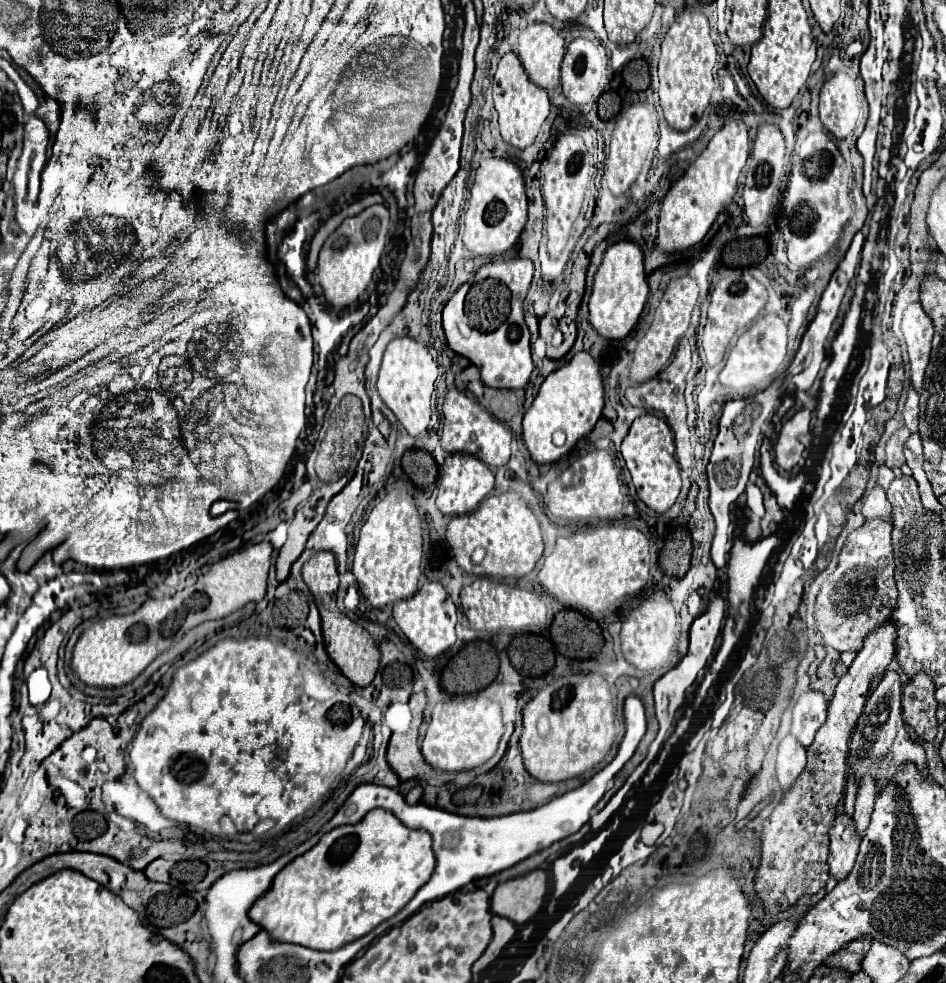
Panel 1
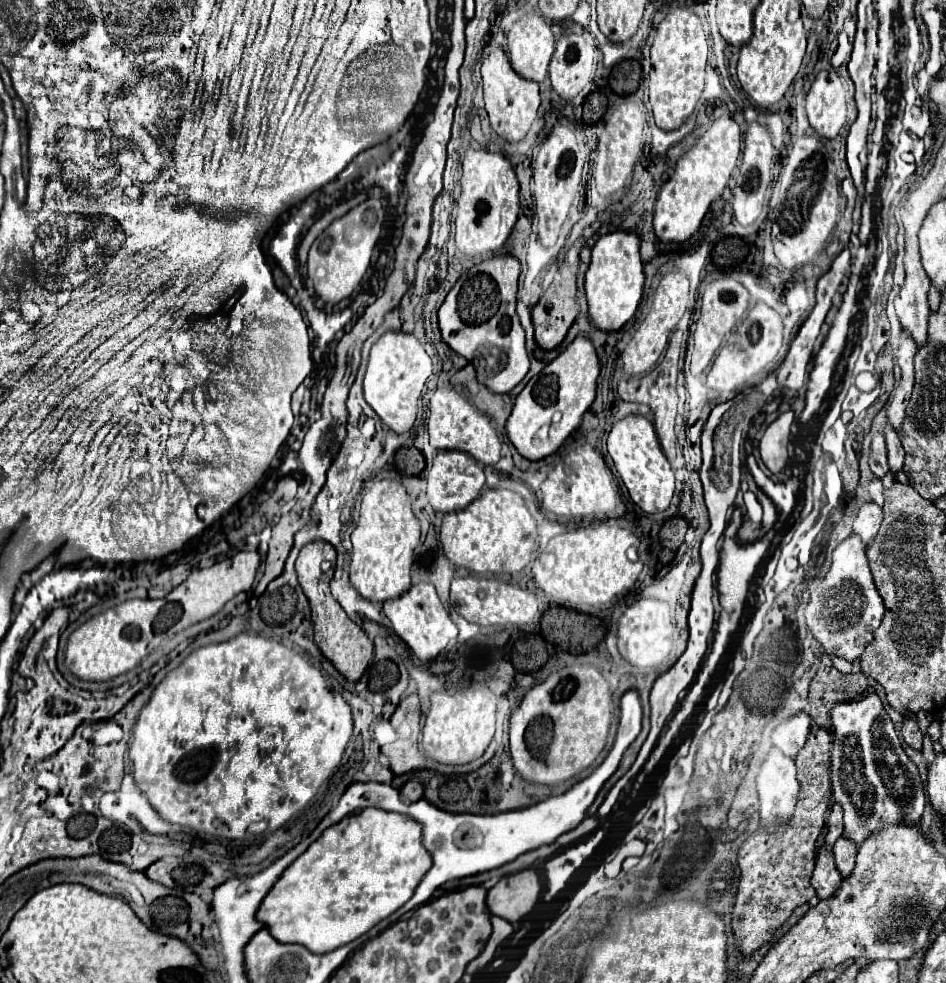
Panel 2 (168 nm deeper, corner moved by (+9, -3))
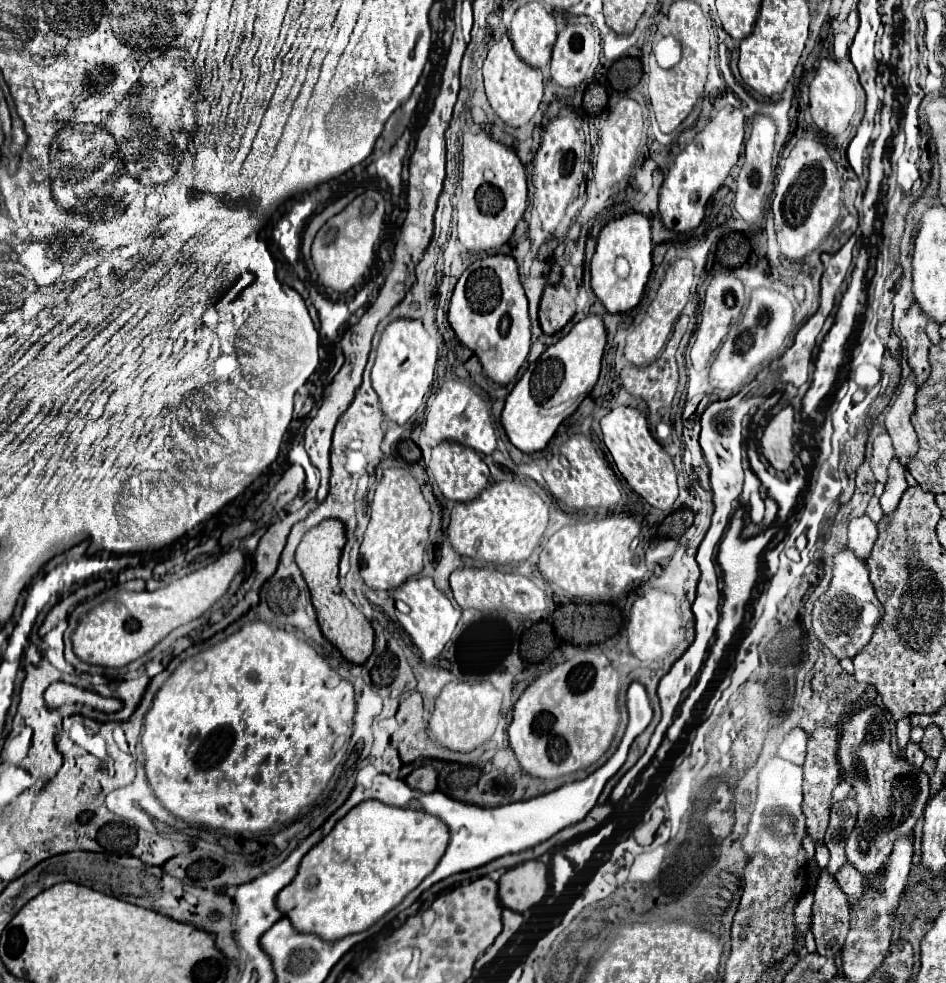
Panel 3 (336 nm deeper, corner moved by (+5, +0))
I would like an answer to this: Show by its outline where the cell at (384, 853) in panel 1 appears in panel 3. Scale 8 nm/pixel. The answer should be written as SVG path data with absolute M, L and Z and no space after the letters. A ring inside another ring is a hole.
M365 800L343 816L335 828L315 844L301 860L297 876L279 892L277 908L301 934L315 934L321 940L337 942L349 934L371 928L389 910L399 906L423 878L439 864L447 850L449 830L441 820L411 808L395 808L377 800Z

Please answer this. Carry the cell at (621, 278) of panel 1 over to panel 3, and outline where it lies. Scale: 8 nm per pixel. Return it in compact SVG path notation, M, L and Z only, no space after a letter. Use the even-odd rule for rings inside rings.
M627 214L619 220L609 222L597 240L597 250L595 256L591 260L591 286L595 296L599 298L599 302L605 306L605 310L609 314L623 314L633 310L645 290L645 284L649 280L649 272L651 272L651 252L653 252L653 242L651 242L651 224L649 218L643 214ZM617 256L625 256L631 272L625 280L617 278L613 266L615 266L615 258Z

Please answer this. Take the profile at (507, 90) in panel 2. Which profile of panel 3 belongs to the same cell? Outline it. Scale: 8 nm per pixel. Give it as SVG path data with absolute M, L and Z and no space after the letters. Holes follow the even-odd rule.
M503 36L495 46L491 46L485 64L483 64L483 78L485 78L485 90L491 108L495 114L509 126L519 128L525 126L533 114L539 110L541 98L543 98L543 78L537 68L527 66L517 52L513 50L513 44L507 36Z

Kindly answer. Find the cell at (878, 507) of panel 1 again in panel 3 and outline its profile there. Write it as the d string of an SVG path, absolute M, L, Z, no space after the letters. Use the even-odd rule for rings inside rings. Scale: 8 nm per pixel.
M867 514L853 518L849 522L847 548L851 548L857 558L865 560L869 556L875 540L877 540L877 524Z

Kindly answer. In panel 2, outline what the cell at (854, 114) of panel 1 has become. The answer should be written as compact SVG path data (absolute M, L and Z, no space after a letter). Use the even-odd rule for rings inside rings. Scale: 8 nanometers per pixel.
M819 71L805 97L811 127L825 139L835 139L839 133L847 131L857 119L854 94L854 84L845 85L843 75L837 71ZM827 75L833 77L835 85L825 85Z

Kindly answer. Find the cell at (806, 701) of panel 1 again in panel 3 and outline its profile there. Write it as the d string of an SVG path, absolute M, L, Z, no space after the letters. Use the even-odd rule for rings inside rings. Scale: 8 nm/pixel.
M793 728L781 742L779 746L779 756L793 762L793 764L803 764L805 762L805 754L807 754L807 732L801 728Z

